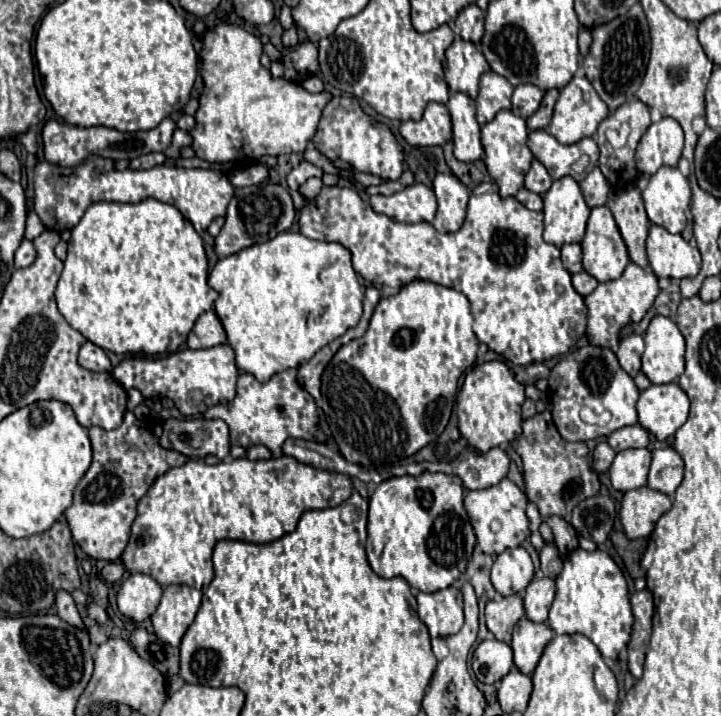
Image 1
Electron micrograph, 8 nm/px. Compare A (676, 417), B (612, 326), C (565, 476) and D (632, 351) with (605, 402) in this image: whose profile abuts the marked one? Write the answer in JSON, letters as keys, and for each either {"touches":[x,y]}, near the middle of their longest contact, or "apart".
{"A":{"touches":[636,409]},"B":{"touches":[598,345]},"C":{"touches":[559,431]},"D":{"touches":[622,367]}}

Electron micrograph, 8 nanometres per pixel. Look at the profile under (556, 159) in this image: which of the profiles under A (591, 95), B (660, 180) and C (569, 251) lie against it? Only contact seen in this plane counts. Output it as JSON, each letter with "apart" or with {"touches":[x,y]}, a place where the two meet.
{"A":{"touches":[566,143]},"B":"apart","C":"apart"}

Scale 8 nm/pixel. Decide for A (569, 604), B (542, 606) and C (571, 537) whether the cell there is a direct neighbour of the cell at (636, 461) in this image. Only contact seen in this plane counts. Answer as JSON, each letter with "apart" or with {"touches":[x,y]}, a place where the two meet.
{"A":"apart","B":"apart","C":"apart"}

